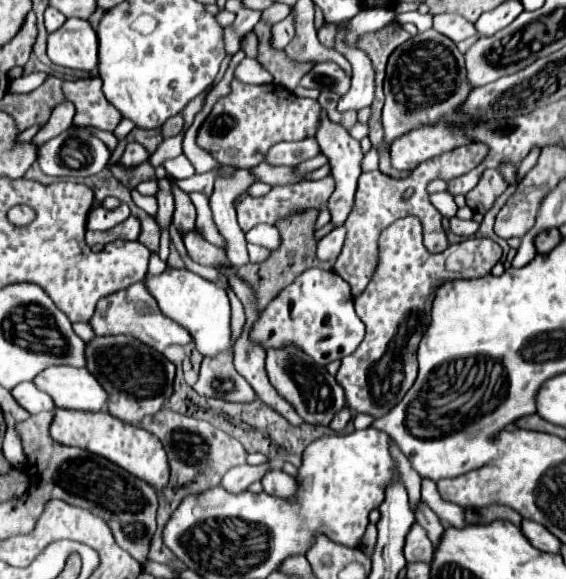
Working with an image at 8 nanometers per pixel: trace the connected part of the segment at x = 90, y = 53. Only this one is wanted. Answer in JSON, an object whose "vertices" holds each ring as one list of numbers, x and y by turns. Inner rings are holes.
{"vertices":[[68,19,58,31,48,35,48,57,54,65,68,67,68,69,80,69,80,71,92,71,98,67,98,39,94,29,84,19]]}

